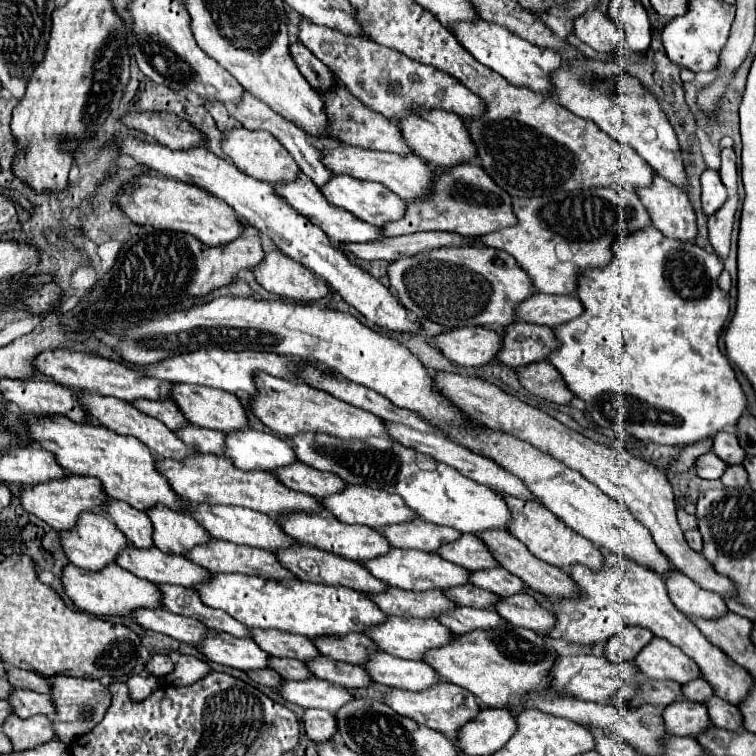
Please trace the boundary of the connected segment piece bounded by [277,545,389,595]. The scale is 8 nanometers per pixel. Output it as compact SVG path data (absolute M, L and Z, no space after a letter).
M301 545L299 549L287 549L287 553L277 553L277 557L283 561L283 565L287 565L287 569L291 569L297 579L301 581L311 581L311 583L321 583L321 585L343 585L355 591L363 591L363 593L385 593L389 589L387 583L377 581L361 563L357 561L347 561L345 557L335 557L335 553L323 553L315 547L307 547Z

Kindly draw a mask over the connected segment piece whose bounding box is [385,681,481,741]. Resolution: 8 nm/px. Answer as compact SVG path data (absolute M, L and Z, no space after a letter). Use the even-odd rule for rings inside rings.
M447 681L439 689L427 689L427 693L407 693L403 689L391 689L385 695L385 703L399 715L415 719L415 723L427 725L429 729L435 729L453 741L459 737L459 729L465 723L473 721L481 709L475 695L471 695L463 687L455 687L453 683L447 683Z

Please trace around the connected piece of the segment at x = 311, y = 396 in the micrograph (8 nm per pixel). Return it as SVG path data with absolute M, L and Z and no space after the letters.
M259 375L257 377L259 383L259 395L253 399L251 407L253 413L269 427L273 429L273 433L281 435L281 437L295 437L299 433L325 433L343 441L355 439L355 441L365 441L369 437L383 437L389 439L393 443L397 443L385 423L375 417L373 413L367 413L365 409L359 409L355 405L349 405L337 397L333 397L327 391L315 389L307 383L291 383L291 381L283 381L271 375Z

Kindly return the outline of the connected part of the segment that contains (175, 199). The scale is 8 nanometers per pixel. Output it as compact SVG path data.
M145 175L137 177L131 187L125 187L121 195L117 195L115 201L137 225L151 225L155 229L167 229L167 231L181 231L197 237L209 247L227 245L235 241L239 235L243 235L245 225L239 221L231 205L215 199L215 195L179 181L169 179L161 175Z

